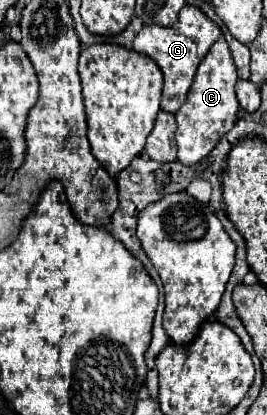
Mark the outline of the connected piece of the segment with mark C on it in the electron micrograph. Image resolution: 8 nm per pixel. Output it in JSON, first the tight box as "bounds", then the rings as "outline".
{"bounds":[176,37,238,165],"outline":[[[220,37],[208,51],[208,55],[202,59],[202,63],[198,65],[194,83],[190,87],[190,93],[184,101],[184,105],[178,109],[176,113],[176,145],[178,145],[178,161],[184,165],[194,165],[200,159],[204,159],[214,145],[220,141],[220,137],[224,133],[228,133],[228,129],[236,123],[238,119],[238,99],[234,93],[234,85],[236,85],[238,77],[236,77],[236,65],[234,59],[230,55],[228,43],[224,41],[224,37]]]}

